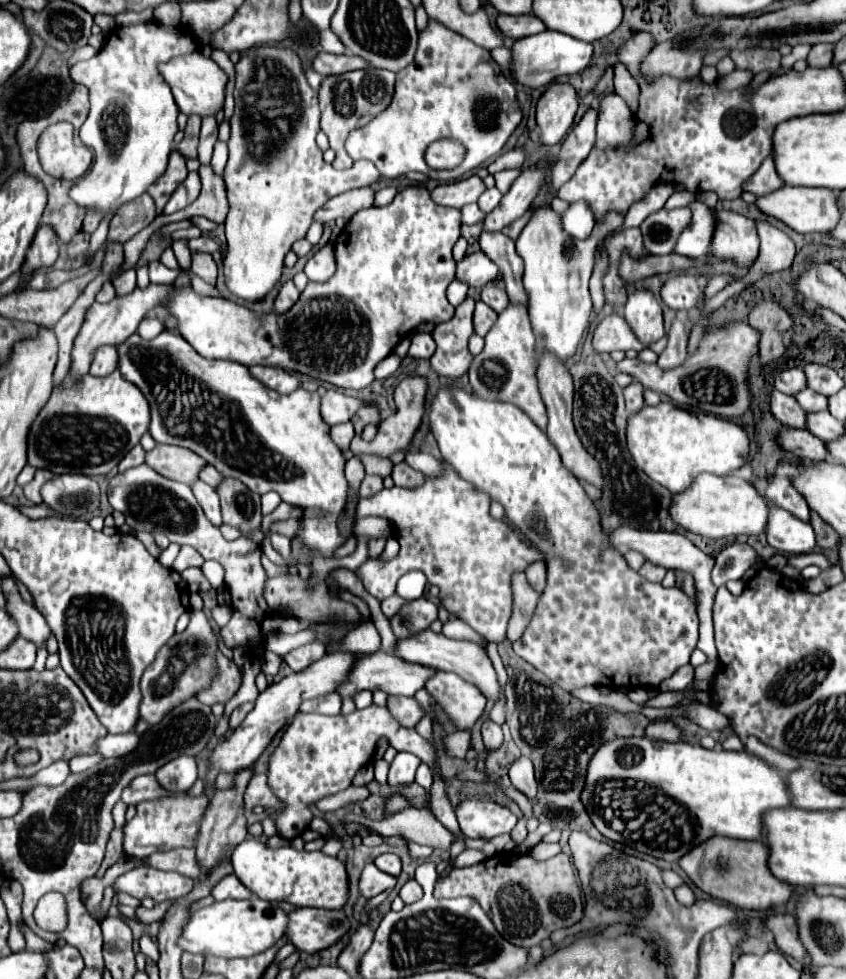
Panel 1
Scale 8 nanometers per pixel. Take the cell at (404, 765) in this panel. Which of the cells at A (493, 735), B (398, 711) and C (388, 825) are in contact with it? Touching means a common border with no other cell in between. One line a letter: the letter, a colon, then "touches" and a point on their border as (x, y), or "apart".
A: apart
B: apart
C: apart

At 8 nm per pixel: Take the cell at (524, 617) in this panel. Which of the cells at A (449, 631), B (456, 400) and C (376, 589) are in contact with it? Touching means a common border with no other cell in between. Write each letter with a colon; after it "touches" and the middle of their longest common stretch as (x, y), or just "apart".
A: apart
B: touches (530, 619)
C: touches (512, 602)

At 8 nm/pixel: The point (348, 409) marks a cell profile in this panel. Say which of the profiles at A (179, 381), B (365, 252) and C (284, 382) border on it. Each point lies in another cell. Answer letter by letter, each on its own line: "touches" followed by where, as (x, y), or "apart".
A: touches (320, 413)
B: touches (337, 387)
C: apart

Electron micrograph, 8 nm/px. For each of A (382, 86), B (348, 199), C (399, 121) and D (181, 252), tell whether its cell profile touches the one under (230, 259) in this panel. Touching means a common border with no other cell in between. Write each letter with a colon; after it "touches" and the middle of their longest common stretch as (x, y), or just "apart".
A: touches (319, 111)
B: touches (339, 194)
C: touches (372, 164)
D: apart

